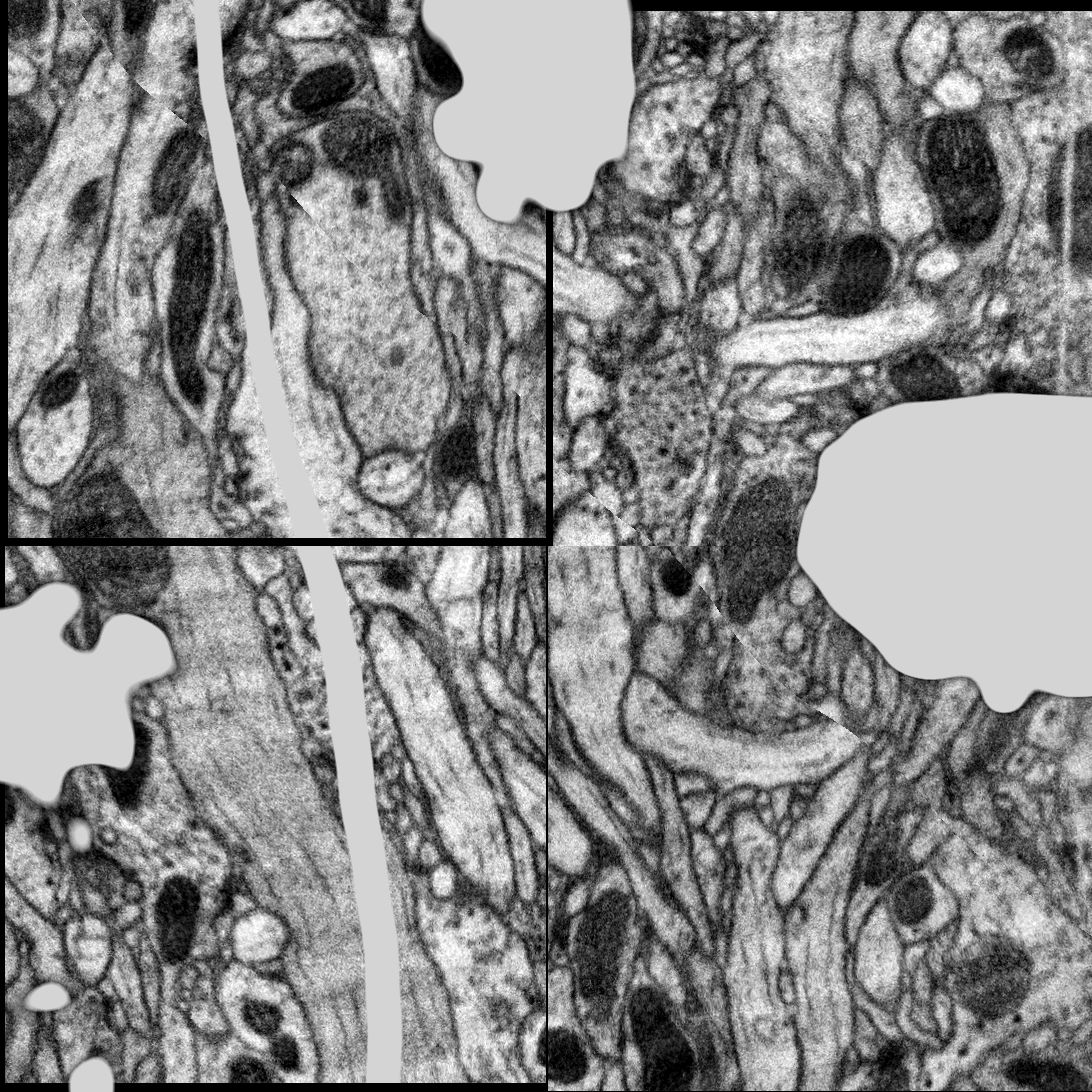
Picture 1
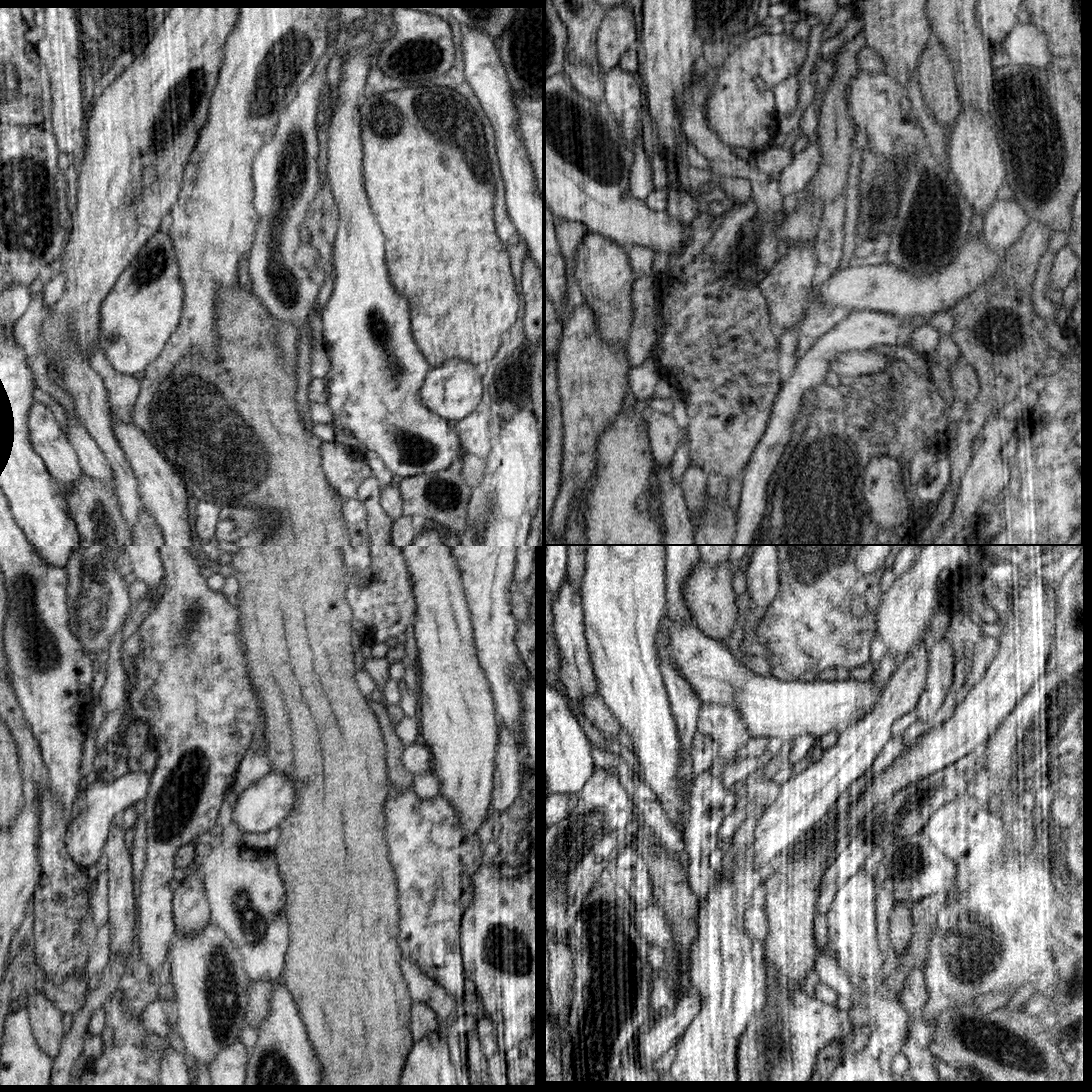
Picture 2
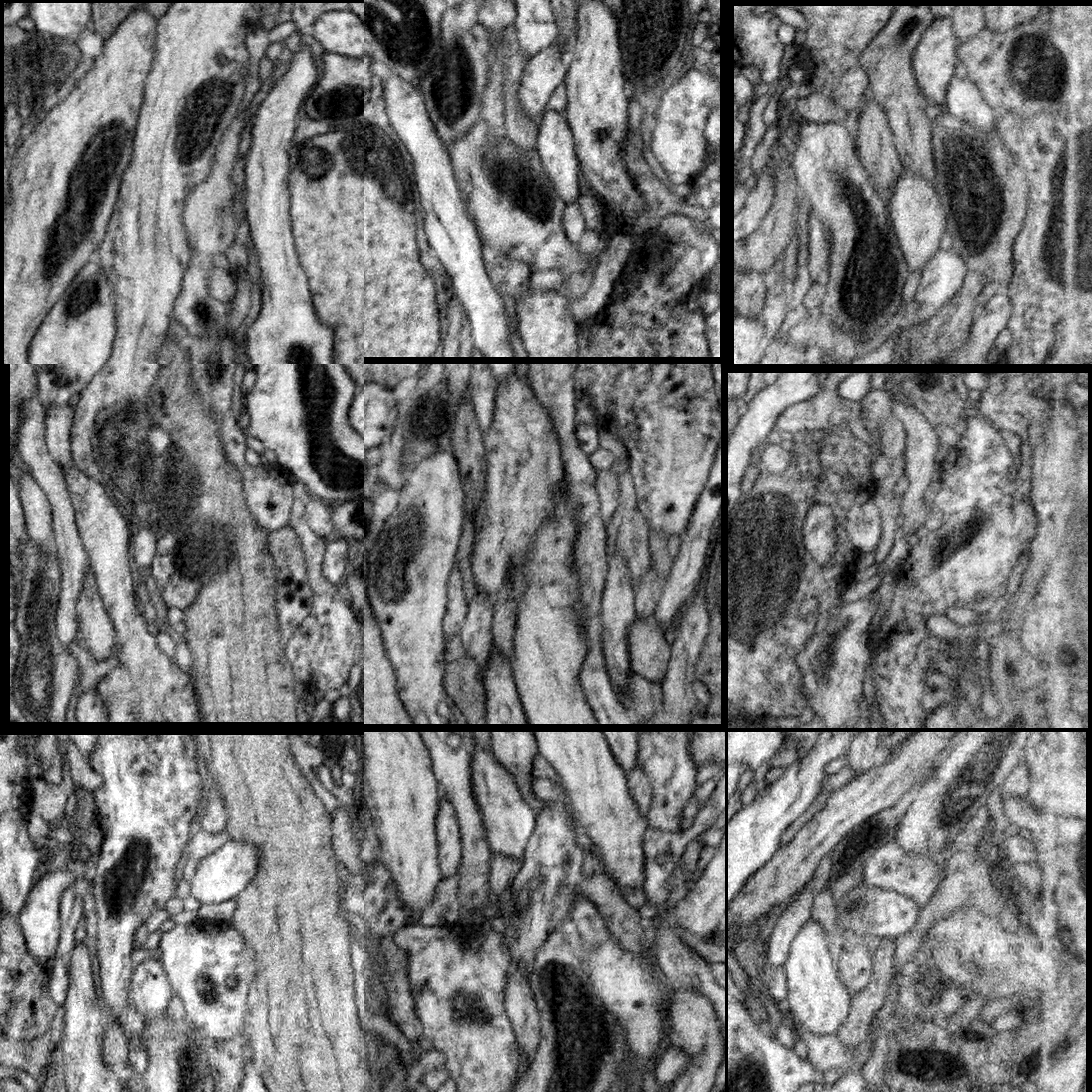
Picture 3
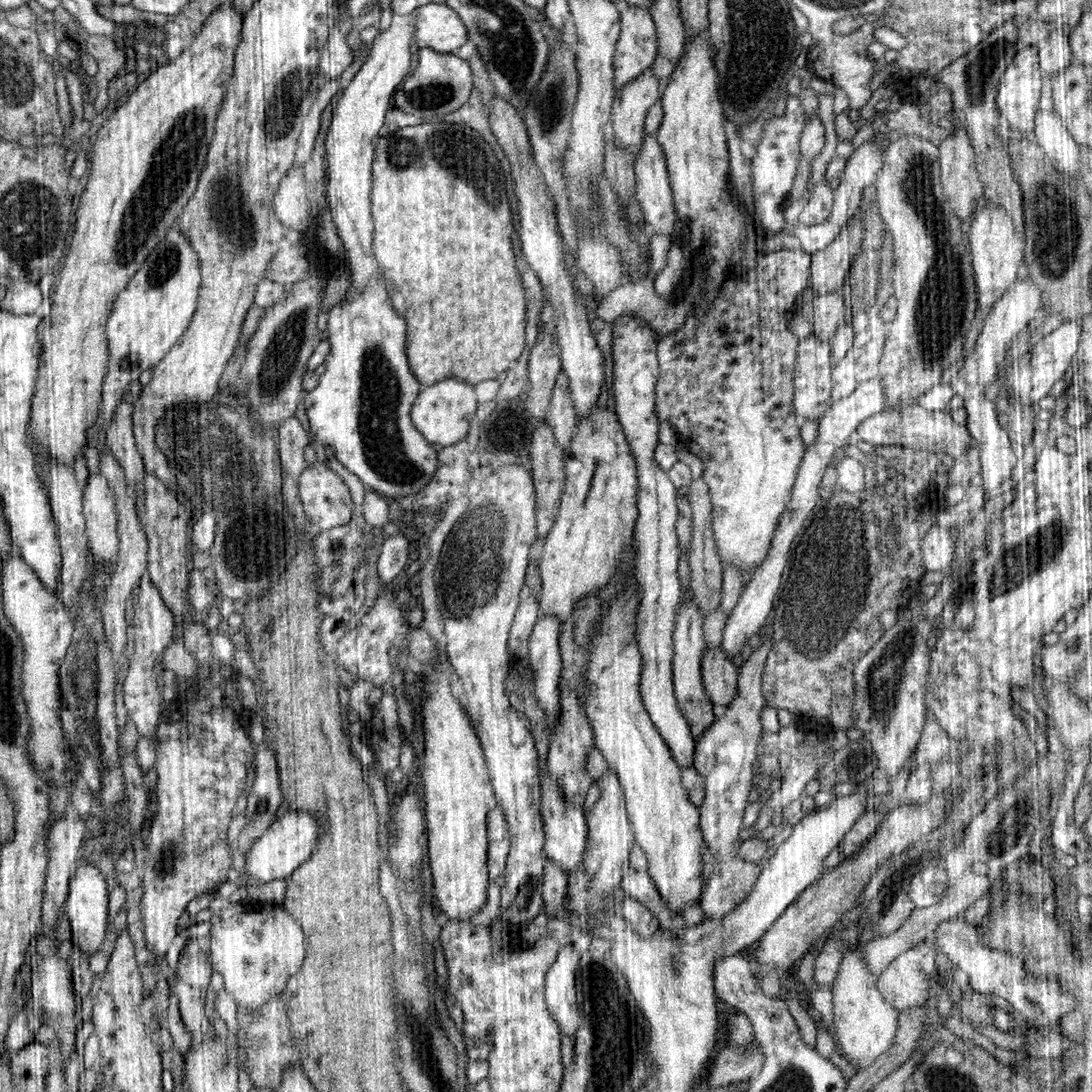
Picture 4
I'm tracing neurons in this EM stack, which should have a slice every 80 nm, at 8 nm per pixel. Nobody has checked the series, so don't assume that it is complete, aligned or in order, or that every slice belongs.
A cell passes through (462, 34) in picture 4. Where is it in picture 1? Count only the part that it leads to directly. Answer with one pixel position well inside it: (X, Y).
(315, 19)

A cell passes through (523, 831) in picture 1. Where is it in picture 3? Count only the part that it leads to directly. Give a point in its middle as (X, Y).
(450, 840)

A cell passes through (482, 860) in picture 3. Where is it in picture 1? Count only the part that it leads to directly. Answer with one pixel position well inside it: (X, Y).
(456, 591)

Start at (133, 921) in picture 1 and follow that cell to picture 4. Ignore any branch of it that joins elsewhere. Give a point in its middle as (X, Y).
(86, 905)

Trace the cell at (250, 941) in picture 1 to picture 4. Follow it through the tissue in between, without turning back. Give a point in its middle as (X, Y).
(286, 845)

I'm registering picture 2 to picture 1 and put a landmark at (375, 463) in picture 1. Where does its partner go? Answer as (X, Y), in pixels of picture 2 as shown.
(439, 375)

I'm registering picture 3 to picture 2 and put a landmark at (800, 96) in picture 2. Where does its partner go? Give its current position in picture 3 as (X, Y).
(746, 142)

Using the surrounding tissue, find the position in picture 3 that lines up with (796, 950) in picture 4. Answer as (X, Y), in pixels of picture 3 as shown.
(747, 937)

